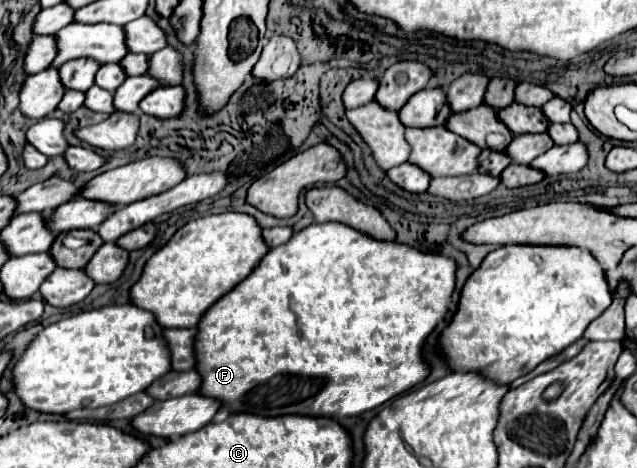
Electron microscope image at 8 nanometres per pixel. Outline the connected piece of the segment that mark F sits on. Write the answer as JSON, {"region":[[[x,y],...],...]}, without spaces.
{"region":[[[324,222],[324,224],[310,224],[308,228],[296,232],[292,238],[290,226],[280,228],[266,228],[264,240],[272,248],[258,268],[236,286],[236,290],[228,292],[216,306],[206,312],[198,324],[198,336],[196,336],[196,370],[202,374],[202,386],[200,394],[212,396],[222,402],[222,410],[238,410],[238,412],[254,412],[262,416],[282,416],[282,414],[306,414],[306,416],[328,416],[340,420],[342,416],[360,416],[366,410],[378,408],[384,402],[400,396],[402,392],[410,390],[412,386],[424,382],[432,368],[424,360],[424,346],[428,336],[434,332],[434,328],[444,320],[446,312],[450,310],[452,294],[456,288],[456,270],[458,264],[442,254],[422,252],[414,246],[400,244],[400,242],[386,242],[386,240],[372,240],[368,236],[360,236],[354,228],[348,228],[344,224],[336,222]]]}

